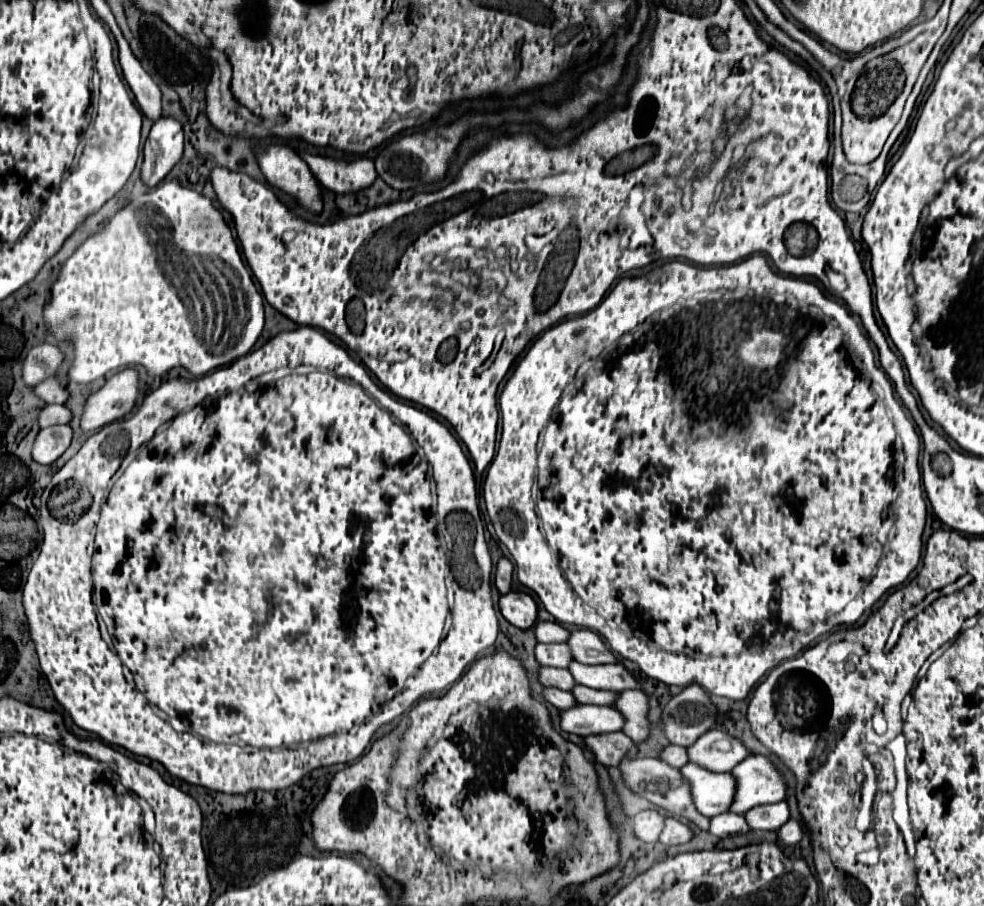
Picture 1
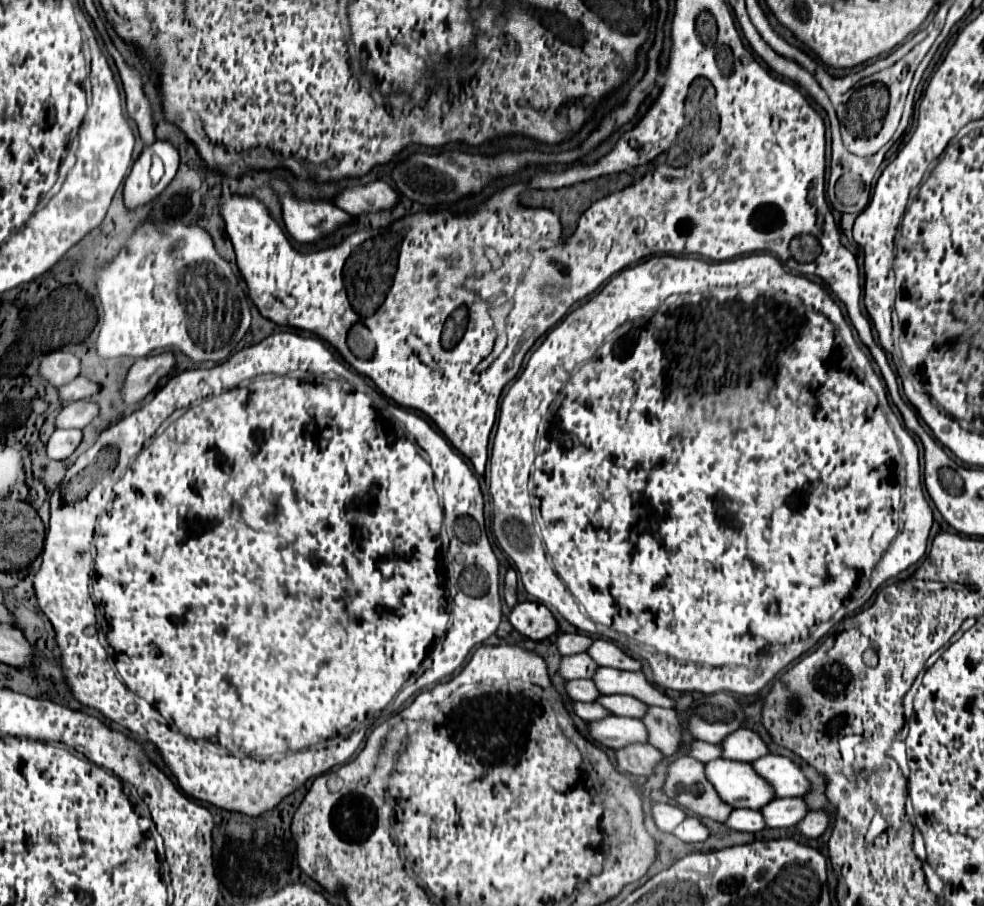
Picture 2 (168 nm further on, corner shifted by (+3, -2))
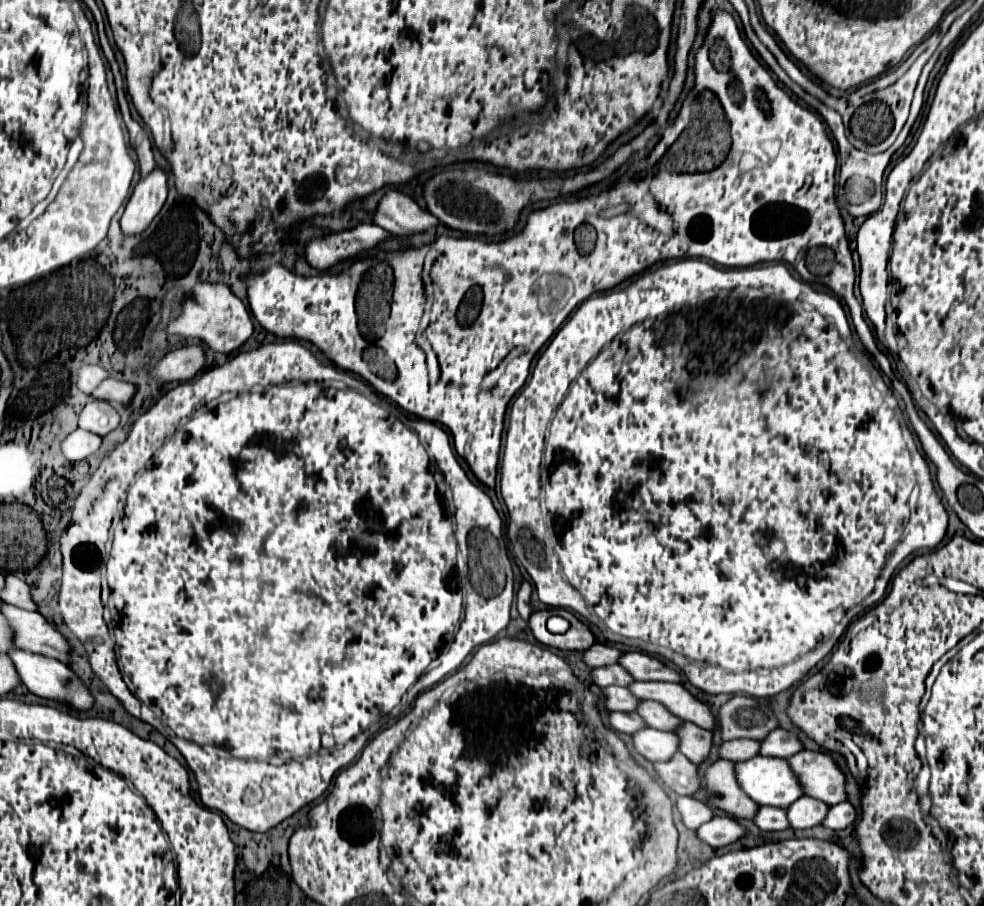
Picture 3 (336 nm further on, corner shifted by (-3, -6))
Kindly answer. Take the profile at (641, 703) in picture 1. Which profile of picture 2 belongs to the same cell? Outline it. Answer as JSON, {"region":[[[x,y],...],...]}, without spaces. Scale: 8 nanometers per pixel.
{"region":[[[648,707],[646,715],[642,717],[642,723],[648,729],[648,743],[656,747],[662,755],[668,757],[678,751],[682,725],[674,709]]]}

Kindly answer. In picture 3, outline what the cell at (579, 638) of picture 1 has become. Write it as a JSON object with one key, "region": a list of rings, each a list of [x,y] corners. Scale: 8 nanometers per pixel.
{"region":[[[630,651],[624,653],[618,661],[636,681],[674,681],[682,683],[682,677],[672,667],[664,665],[660,659],[642,653],[642,651]]]}

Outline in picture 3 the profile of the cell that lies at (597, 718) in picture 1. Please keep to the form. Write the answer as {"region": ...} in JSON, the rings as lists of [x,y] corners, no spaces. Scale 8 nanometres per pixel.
{"region":[[[642,729],[632,735],[634,737],[634,747],[640,755],[644,755],[648,761],[670,761],[678,753],[678,743],[676,733],[670,731],[658,731],[658,729]]]}

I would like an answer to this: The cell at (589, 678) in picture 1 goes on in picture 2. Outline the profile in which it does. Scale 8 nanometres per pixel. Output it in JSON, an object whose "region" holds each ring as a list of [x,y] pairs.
{"region":[[[600,667],[596,669],[592,677],[594,685],[602,695],[630,695],[640,699],[646,705],[658,705],[658,707],[674,707],[674,701],[660,693],[654,685],[650,685],[644,677],[644,673],[632,673],[632,671],[620,671],[620,669],[608,669]]]}

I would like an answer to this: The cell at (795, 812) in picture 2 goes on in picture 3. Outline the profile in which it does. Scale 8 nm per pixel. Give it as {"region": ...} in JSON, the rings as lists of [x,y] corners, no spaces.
{"region":[[[800,797],[788,807],[788,821],[794,829],[808,829],[816,827],[824,821],[824,815],[828,815],[828,805],[820,799],[812,797]]]}

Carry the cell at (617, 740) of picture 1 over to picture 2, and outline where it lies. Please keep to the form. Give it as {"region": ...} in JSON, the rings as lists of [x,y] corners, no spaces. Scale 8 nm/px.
{"region":[[[638,743],[614,751],[614,767],[630,775],[650,775],[660,759],[664,757],[648,743]]]}

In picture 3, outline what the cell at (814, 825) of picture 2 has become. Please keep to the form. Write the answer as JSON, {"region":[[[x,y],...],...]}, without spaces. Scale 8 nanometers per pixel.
{"region":[[[844,801],[844,803],[830,807],[830,813],[822,825],[830,827],[830,829],[846,829],[854,821],[856,821],[856,809],[848,801]]]}

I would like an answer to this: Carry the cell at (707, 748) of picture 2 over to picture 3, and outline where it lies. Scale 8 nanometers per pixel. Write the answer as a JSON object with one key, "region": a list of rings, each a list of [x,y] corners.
{"region":[[[736,739],[736,741],[726,741],[720,747],[720,757],[732,759],[732,761],[746,761],[760,751],[760,743],[756,739]]]}

